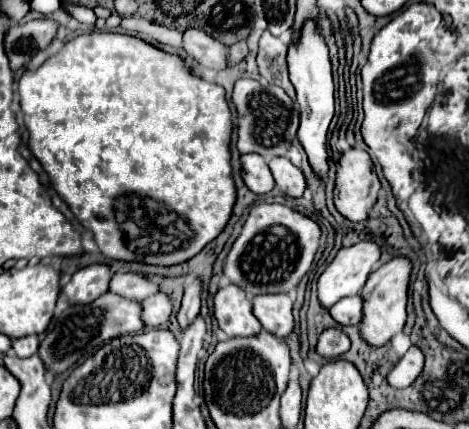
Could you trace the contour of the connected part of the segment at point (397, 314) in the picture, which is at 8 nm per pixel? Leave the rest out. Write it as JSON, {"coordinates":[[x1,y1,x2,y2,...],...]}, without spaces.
{"coordinates":[[393,258,385,264,381,264,373,274,369,274,363,290,363,320,359,324,359,334,363,342,371,348,385,346,393,336,397,336,407,320,407,286,409,286,409,274,411,274,411,262,407,258]]}

